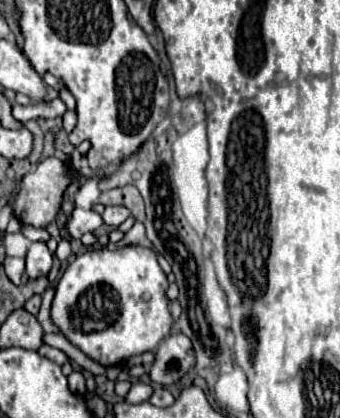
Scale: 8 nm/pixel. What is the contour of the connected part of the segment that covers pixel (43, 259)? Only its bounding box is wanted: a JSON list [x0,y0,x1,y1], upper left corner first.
[26,242,52,280]

